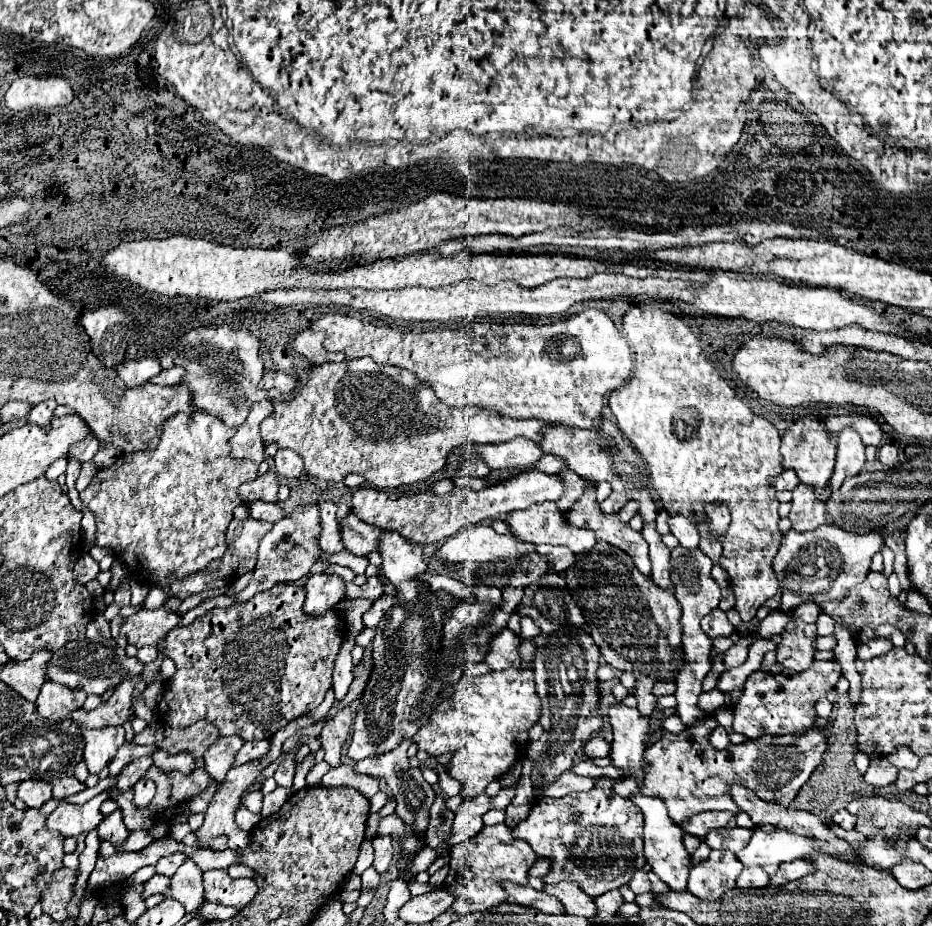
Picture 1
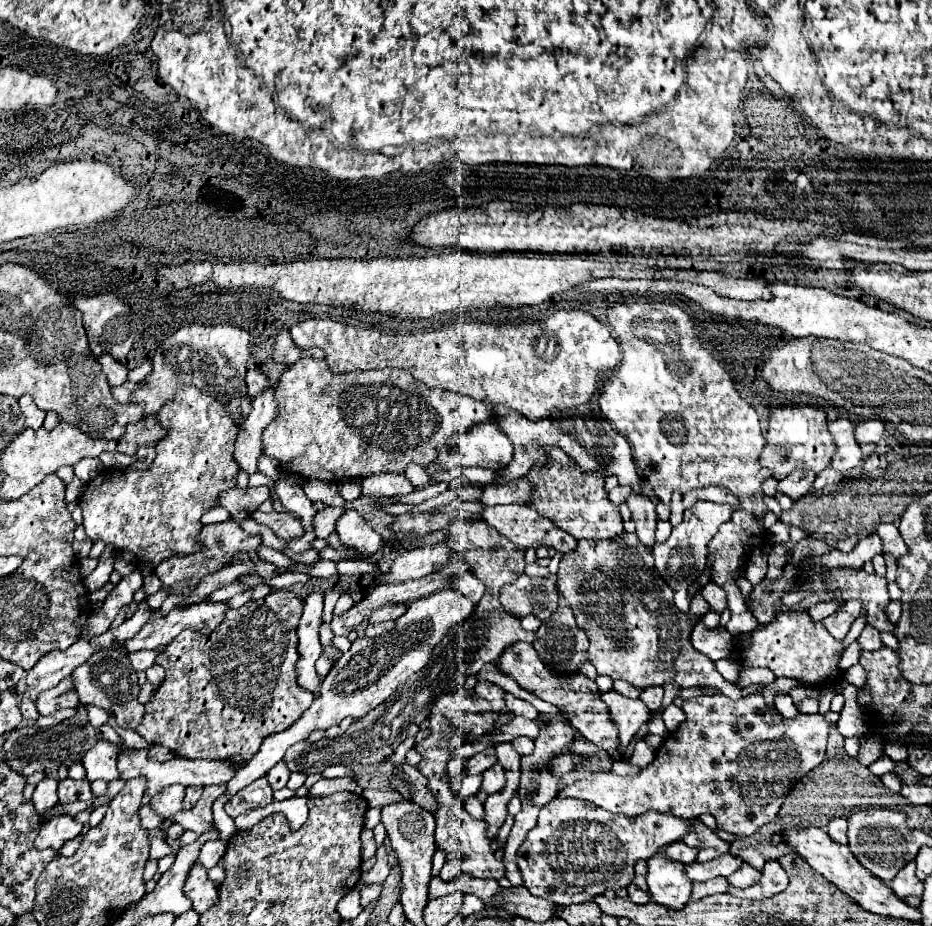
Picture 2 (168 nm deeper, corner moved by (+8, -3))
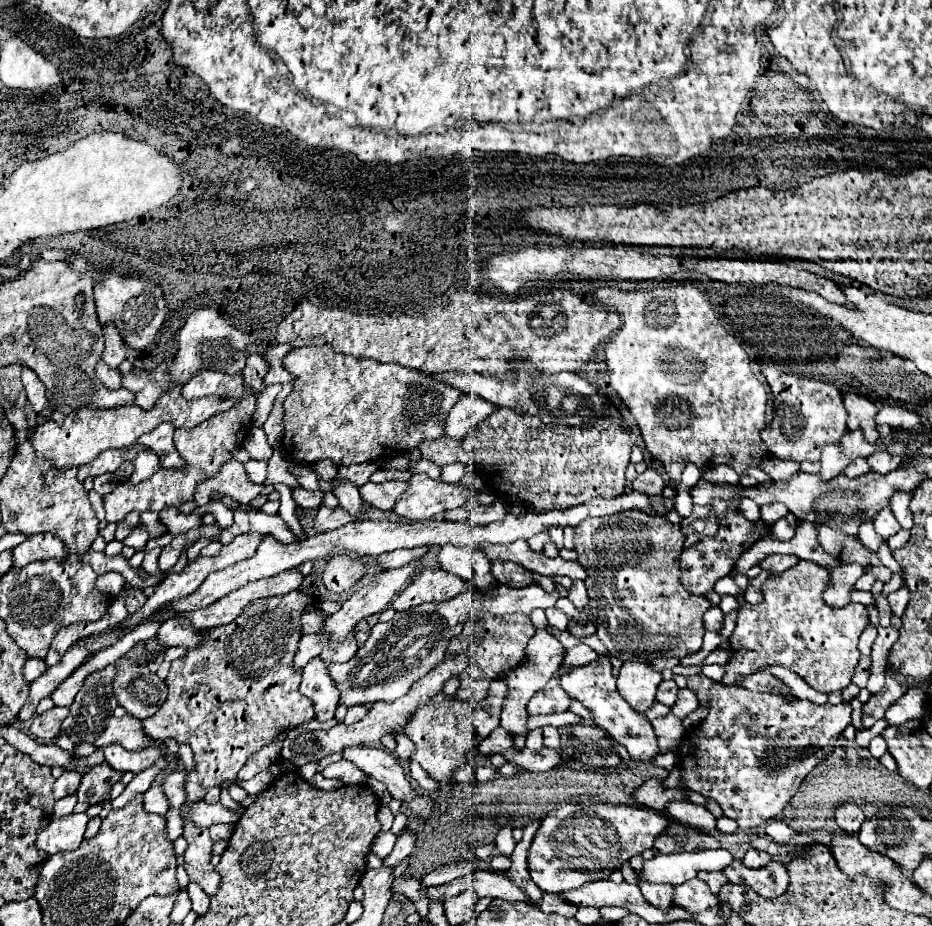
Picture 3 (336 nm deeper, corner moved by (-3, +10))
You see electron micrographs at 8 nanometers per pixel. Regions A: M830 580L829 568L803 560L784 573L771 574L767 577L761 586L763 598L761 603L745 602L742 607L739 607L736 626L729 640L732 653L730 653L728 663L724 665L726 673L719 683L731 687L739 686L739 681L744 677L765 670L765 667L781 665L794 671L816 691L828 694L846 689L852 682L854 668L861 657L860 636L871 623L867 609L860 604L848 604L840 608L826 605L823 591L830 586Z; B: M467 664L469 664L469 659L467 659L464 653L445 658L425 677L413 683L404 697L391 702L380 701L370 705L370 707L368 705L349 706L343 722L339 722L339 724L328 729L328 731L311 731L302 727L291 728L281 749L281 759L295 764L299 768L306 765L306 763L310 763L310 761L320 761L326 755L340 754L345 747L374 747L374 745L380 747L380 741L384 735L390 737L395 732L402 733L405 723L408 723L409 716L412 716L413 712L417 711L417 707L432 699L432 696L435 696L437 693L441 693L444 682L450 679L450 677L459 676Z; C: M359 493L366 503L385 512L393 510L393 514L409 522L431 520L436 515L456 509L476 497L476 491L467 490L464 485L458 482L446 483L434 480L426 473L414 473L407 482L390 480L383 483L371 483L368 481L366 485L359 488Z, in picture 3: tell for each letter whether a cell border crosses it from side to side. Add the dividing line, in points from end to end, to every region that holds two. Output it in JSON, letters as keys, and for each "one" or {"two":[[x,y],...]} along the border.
{"A":"one","B":{"two":[[370,707],[361,719],[350,723],[342,722]]},"C":{"two":[[407,482],[404,489],[396,497],[392,505],[393,509]]}}

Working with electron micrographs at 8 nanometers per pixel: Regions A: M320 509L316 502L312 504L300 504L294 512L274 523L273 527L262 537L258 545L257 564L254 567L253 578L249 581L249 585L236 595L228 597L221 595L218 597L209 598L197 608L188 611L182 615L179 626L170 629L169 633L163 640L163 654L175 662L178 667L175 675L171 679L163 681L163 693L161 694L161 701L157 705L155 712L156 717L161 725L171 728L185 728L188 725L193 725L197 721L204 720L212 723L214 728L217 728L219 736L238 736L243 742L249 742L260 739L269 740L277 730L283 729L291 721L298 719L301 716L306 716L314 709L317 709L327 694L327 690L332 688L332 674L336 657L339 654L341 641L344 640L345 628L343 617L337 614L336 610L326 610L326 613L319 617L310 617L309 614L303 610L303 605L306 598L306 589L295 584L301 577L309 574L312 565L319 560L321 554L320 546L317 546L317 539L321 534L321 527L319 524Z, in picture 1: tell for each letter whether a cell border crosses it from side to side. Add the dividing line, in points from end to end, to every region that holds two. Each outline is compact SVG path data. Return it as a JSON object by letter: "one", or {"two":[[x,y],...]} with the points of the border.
{"A":{"two":[[294,582],[275,584],[257,592],[244,602],[215,607],[179,626]]}}

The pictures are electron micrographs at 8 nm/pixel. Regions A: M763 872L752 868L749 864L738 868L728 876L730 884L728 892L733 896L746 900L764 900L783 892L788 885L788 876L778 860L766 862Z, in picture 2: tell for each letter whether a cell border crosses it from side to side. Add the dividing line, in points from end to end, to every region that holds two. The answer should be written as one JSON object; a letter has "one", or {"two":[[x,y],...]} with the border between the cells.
{"A":{"two":[[762,872],[758,880],[747,887],[730,887]]}}

